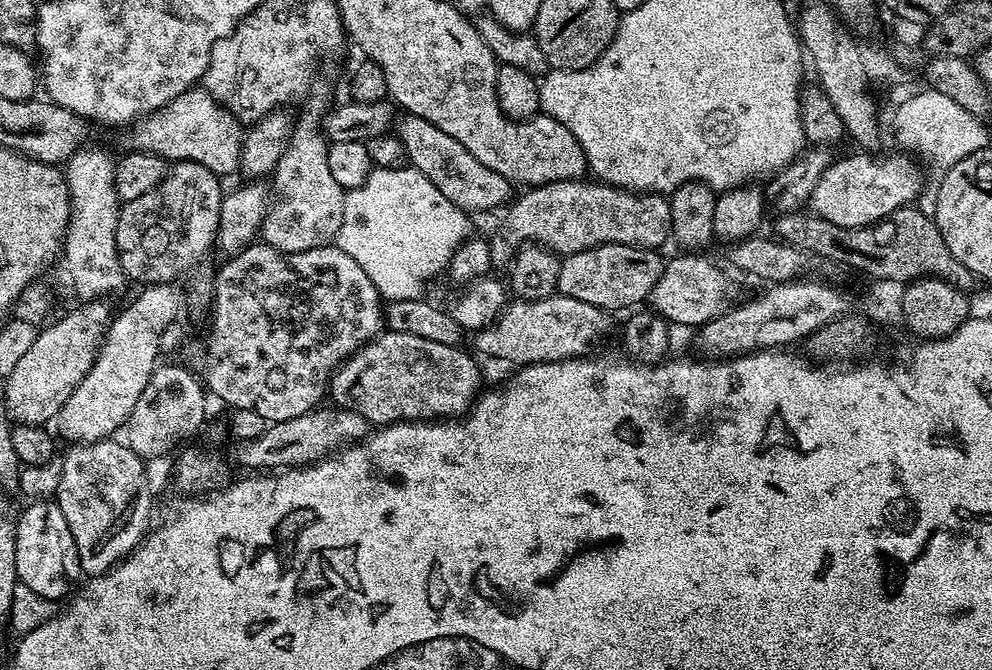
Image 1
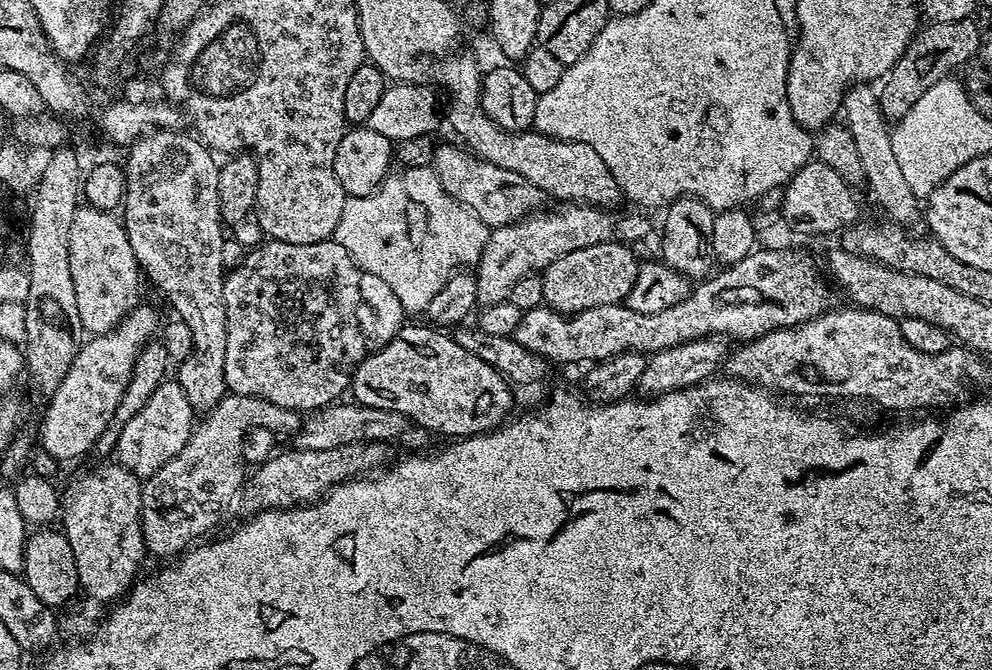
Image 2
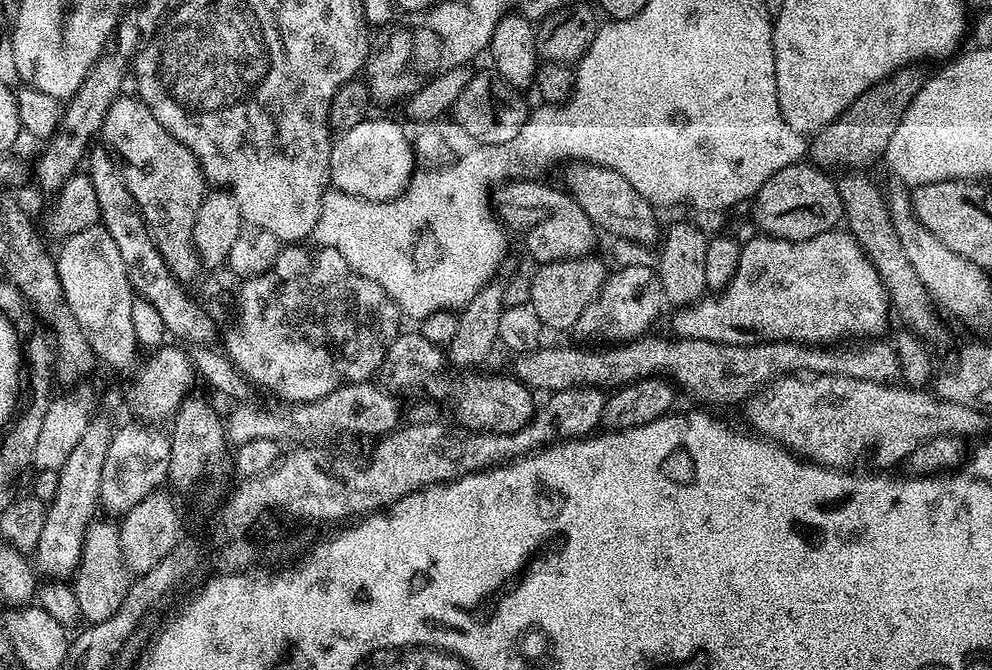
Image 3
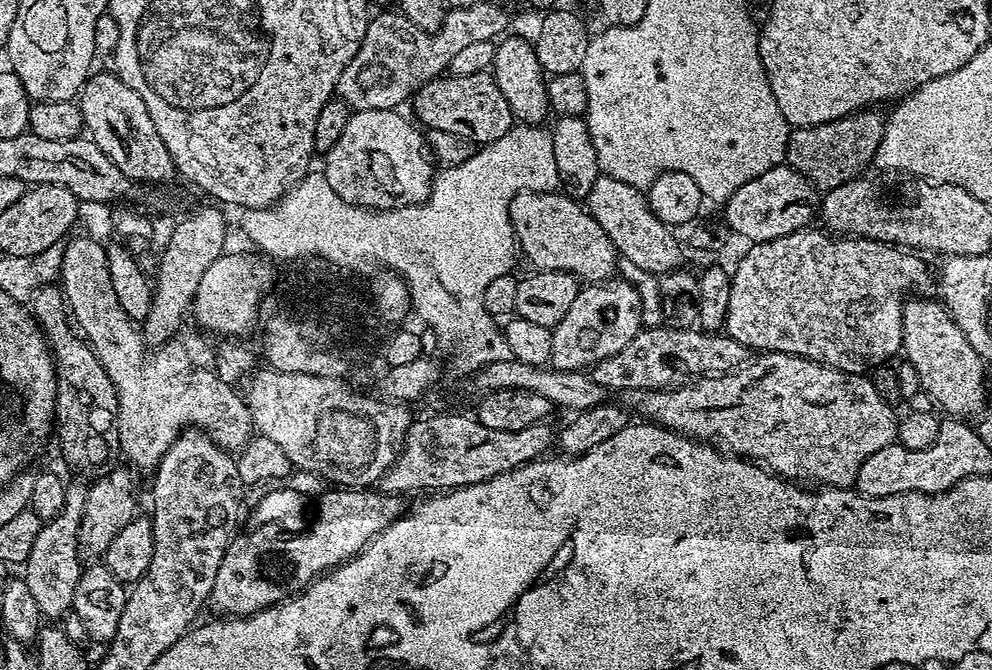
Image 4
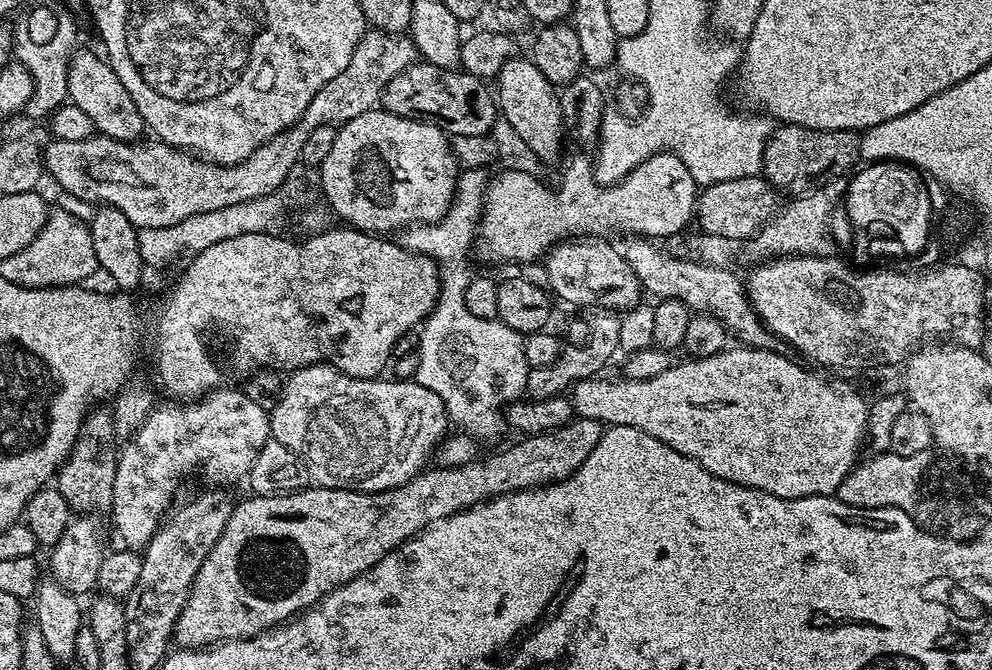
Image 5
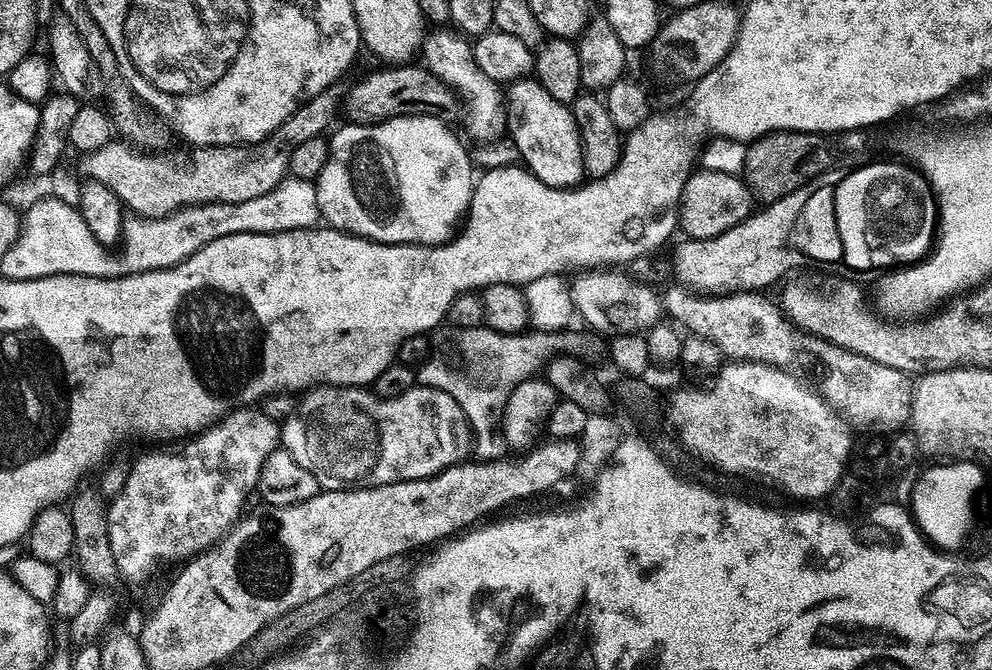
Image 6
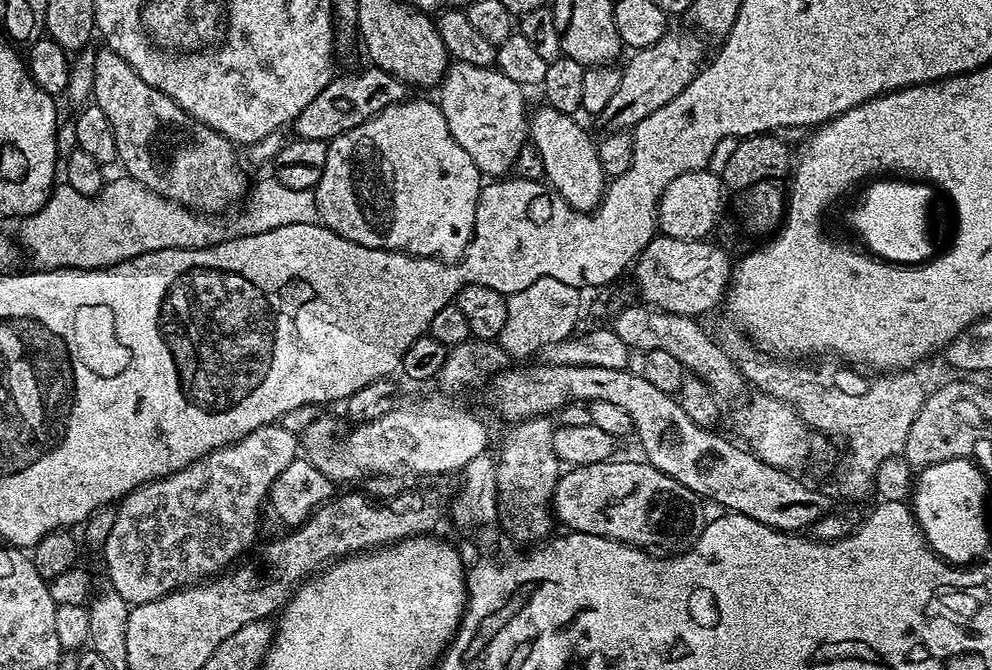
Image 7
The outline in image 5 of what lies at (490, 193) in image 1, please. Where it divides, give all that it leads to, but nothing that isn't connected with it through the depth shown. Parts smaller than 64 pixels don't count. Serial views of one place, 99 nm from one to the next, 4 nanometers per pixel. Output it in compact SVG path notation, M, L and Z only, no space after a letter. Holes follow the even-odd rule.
M581 236L561 240L546 253L543 261L548 271L546 284L557 301L565 300L580 308L576 310L607 310L617 314L624 314L641 303L642 287L639 279L627 264L623 251L619 247L612 248L612 242L599 236Z

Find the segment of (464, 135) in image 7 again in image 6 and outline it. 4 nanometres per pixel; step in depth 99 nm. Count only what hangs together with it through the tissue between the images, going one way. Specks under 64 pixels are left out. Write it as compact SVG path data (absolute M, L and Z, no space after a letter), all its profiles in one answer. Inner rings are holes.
M432 30L425 35L422 45L423 67L435 74L458 97L459 103L462 105L462 112L464 108L464 128L476 139L476 142L483 145L497 141L505 135L508 126L508 109L506 107L505 93L502 91L501 85L495 84L486 73L478 70L478 66L474 62L472 44L463 35L455 34L456 36L454 36L450 32L444 31L448 30Z

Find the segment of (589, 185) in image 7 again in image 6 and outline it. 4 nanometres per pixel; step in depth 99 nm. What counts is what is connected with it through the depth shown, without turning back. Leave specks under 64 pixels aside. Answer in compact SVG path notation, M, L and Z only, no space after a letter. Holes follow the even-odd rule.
M535 78L517 80L506 88L508 109L507 131L515 140L522 156L523 167L529 169L539 180L551 188L575 188L582 180L581 143L579 127L573 123L572 109L558 102L536 81Z

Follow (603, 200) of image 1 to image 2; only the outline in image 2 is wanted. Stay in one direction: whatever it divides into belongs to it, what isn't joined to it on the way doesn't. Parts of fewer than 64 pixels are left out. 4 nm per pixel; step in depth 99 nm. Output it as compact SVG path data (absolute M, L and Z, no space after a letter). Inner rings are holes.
M564 202L556 206L553 212L539 212L489 231L486 246L474 266L476 298L481 305L505 303L510 290L514 290L518 283L518 278L543 273L544 269L550 266L550 262L558 262L558 258L562 258L562 254L570 254L570 250L598 246L615 236L624 242L644 240L648 236L648 220L639 216L644 215L639 211L615 220L613 213L607 208Z

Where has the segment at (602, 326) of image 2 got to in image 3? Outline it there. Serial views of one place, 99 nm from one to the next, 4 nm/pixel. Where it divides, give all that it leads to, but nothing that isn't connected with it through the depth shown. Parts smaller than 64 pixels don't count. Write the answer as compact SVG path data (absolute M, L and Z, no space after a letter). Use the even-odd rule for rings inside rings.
M833 230L805 240L778 240L774 236L757 234L752 241L742 244L738 270L728 285L719 294L709 295L691 306L673 311L676 313L672 316L672 328L677 337L685 340L710 340L719 344L787 340L816 346L821 342L840 342L845 338L879 337L883 333L880 331L888 324L888 308L890 312L884 279L851 232Z

